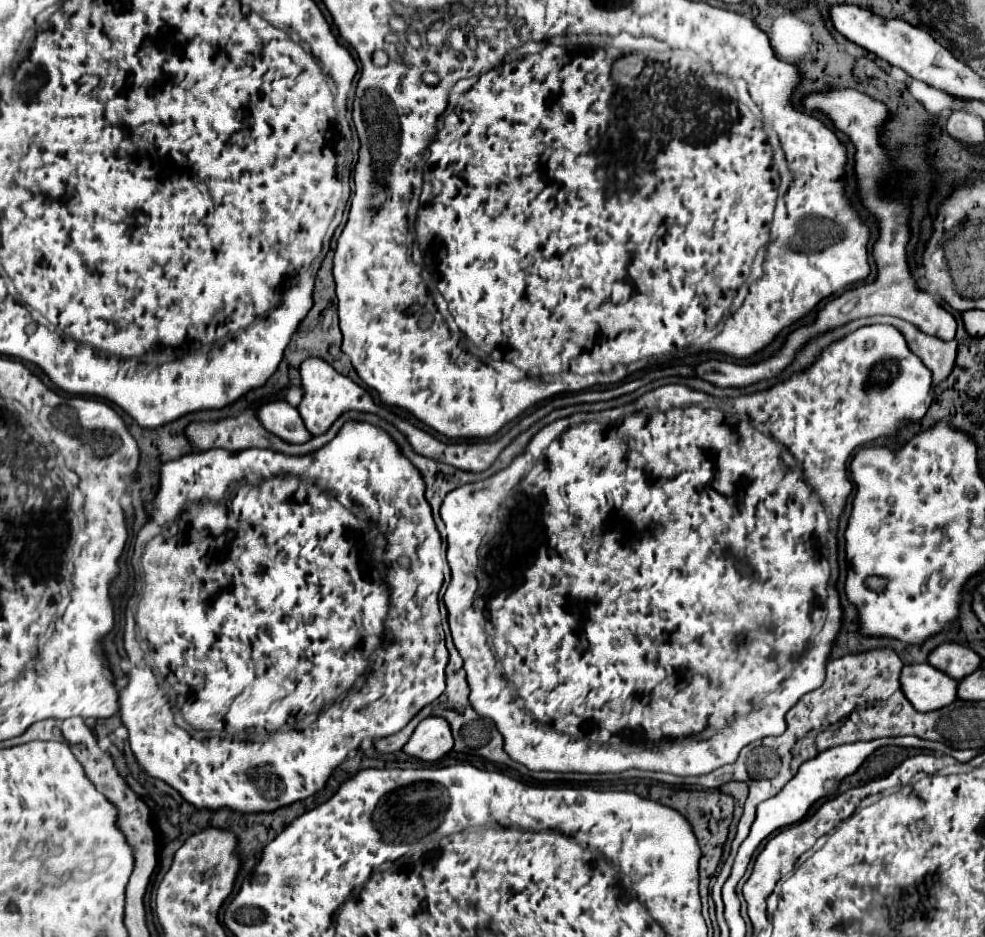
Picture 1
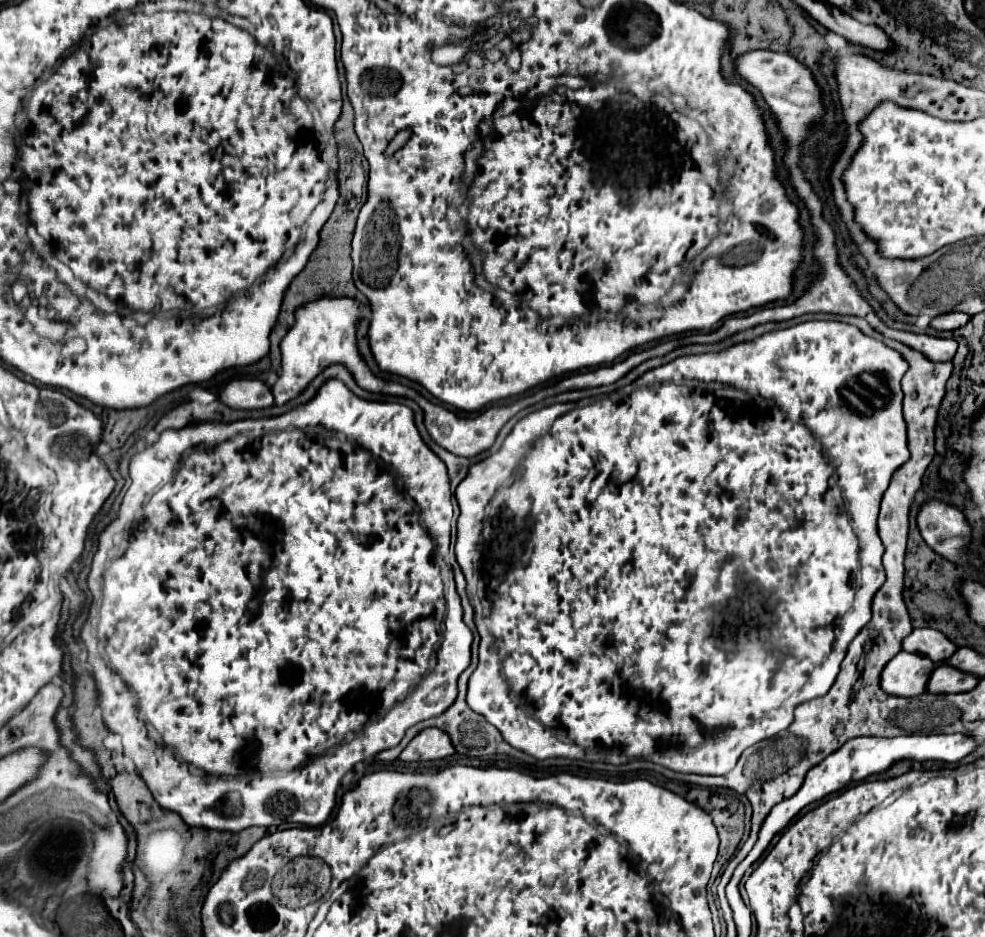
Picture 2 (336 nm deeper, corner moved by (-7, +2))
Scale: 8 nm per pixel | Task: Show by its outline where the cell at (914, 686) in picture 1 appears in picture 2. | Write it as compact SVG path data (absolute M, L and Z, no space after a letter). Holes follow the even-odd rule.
M908 651L896 653L880 673L880 687L896 697L914 697L926 691L934 663L924 655Z

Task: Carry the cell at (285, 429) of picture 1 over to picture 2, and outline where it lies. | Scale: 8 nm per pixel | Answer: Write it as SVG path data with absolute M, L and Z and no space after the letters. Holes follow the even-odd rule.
M232 379L220 389L218 399L232 409L264 409L274 405L270 387L258 379Z

